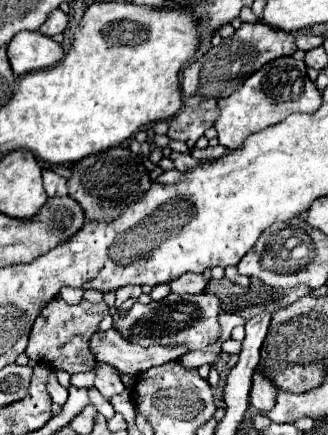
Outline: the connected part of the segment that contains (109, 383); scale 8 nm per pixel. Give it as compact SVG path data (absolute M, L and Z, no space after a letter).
M98 366L94 386L96 386L96 388L100 390L100 394L102 394L104 398L108 398L108 400L110 400L112 396L124 392L124 384L122 384L118 372L116 372L112 366Z

